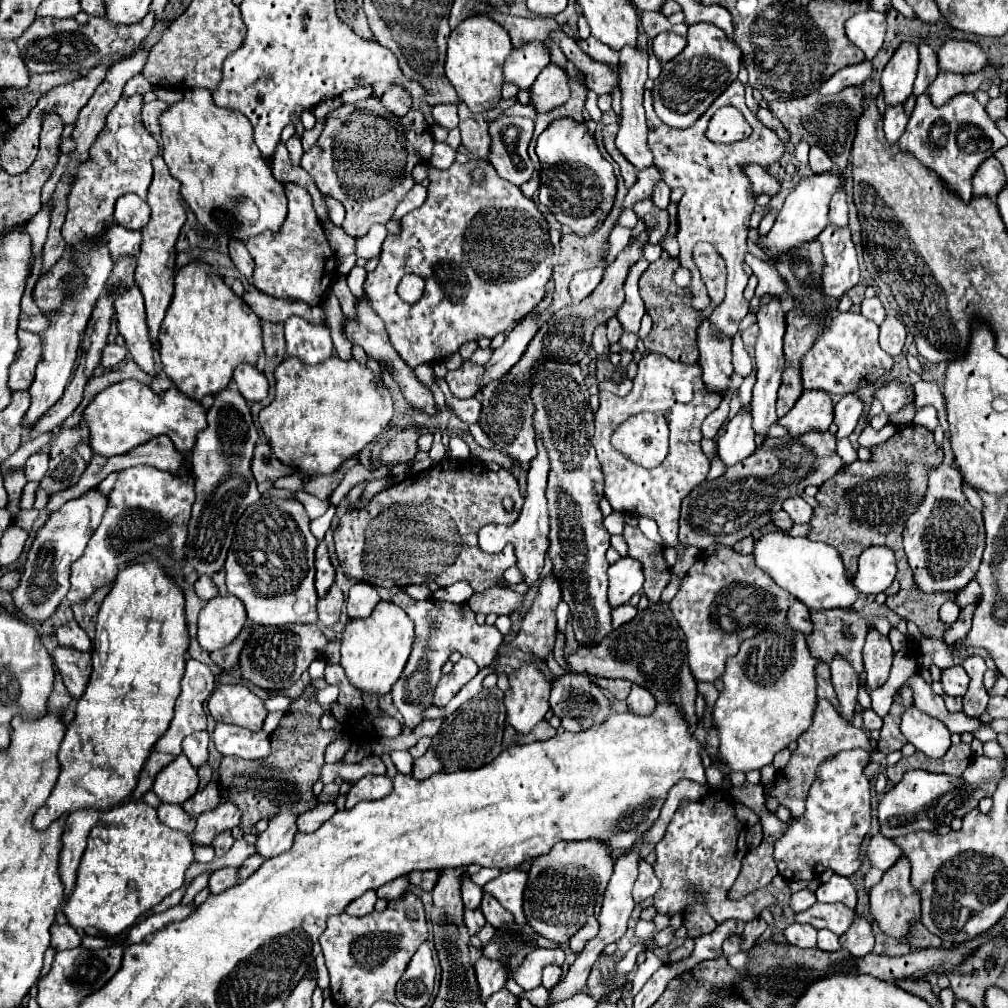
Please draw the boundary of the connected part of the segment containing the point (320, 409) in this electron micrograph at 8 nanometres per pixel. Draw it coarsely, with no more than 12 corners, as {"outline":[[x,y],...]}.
{"outline":[[286,357],[260,411],[272,453],[330,475],[392,419],[354,359]]}

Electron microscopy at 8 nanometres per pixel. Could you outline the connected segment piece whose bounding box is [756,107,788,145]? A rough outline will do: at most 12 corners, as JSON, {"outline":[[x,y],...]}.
{"outline":[[764,107],[758,109],[756,117],[764,127],[772,129],[780,141],[788,143],[784,125]]}

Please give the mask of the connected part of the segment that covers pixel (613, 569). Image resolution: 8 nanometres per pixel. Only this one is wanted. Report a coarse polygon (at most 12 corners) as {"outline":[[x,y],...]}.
{"outline":[[632,557],[610,565],[610,607],[626,605],[642,589]]}

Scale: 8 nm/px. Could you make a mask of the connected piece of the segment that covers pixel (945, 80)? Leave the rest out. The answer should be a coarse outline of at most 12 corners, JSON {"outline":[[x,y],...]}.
{"outline":[[940,71],[926,95],[934,107],[960,93],[974,93],[984,73]]}

